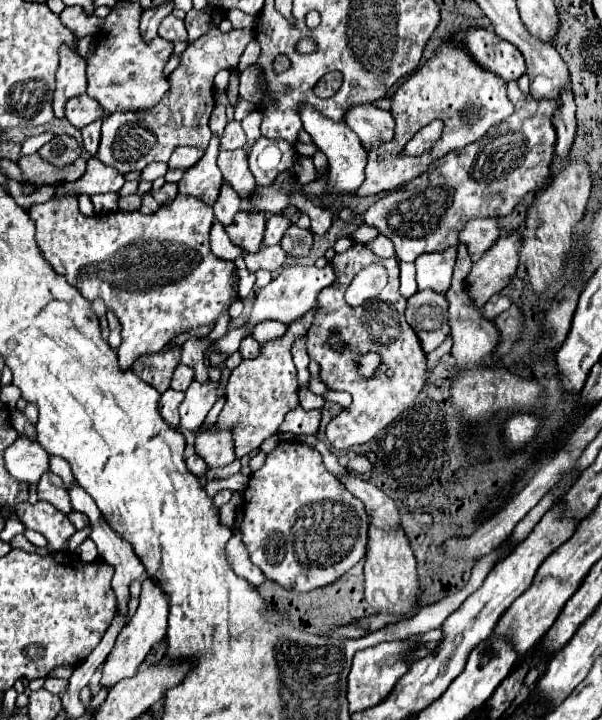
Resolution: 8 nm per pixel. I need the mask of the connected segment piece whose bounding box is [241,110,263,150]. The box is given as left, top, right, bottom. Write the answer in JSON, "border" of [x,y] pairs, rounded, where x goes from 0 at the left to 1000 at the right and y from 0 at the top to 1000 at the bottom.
{"border":[[[420,153],[400,172],[404,172],[404,181],[410,186],[410,200],[407,200],[407,208],[414,208],[414,203],[434,189],[434,164],[437,164],[437,156],[434,153]]]}

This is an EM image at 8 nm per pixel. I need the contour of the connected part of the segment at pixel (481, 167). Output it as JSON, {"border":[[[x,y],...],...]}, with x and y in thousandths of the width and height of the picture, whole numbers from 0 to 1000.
{"border":[[[846,114],[846,139],[855,147],[855,156],[832,172],[819,175],[806,192],[779,200],[769,208],[749,211],[733,222],[723,222],[713,236],[683,250],[673,261],[646,267],[640,275],[623,281],[606,294],[606,311],[626,317],[656,339],[656,353],[666,364],[689,364],[693,356],[709,350],[733,350],[746,342],[759,342],[759,322],[772,314],[772,306],[782,303],[826,303],[842,300],[855,283],[875,269],[899,261],[912,247],[912,228],[922,211],[922,178],[915,172],[919,153],[925,150],[922,139],[885,139],[879,131],[869,131],[859,122],[859,114]]]}

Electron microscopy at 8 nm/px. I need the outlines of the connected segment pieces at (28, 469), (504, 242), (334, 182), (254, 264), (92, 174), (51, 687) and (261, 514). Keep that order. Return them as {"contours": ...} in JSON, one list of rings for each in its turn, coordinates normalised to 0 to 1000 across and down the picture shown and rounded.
{"contours":[[[[32,606],[32,611],[8,625],[8,647],[28,667],[61,672],[75,653],[81,653],[81,631],[68,617]]],[[[862,322],[832,328],[829,333],[822,333],[819,344],[812,344],[812,350],[806,350],[786,367],[776,394],[776,406],[786,425],[806,425],[819,408],[829,408],[846,394],[862,367],[862,331]]],[[[500,144],[497,147],[497,161],[503,169],[507,183],[517,189],[520,200],[540,211],[543,222],[547,222],[547,261],[553,269],[560,267],[586,267],[600,258],[600,253],[606,250],[606,228],[610,228],[610,208],[603,206],[600,194],[590,189],[590,183],[576,175],[573,167],[556,169],[543,161],[537,161],[533,156],[527,156],[517,144]]],[[[437,342],[434,350],[407,356],[407,367],[414,378],[427,378],[427,375],[457,378],[473,367],[473,358],[477,353],[470,350],[467,342]]],[[[148,219],[141,244],[128,253],[101,256],[98,264],[91,267],[91,272],[105,275],[108,269],[118,269],[118,267],[138,267],[138,269],[148,269],[148,272],[174,269],[174,267],[194,267],[198,269],[204,256],[208,256],[208,247],[204,247],[201,239],[168,228],[161,219]]],[[[81,942],[78,947],[75,947],[75,958],[81,958],[85,964],[95,964],[95,967],[101,967],[105,961],[108,961],[108,956],[111,956],[111,944],[101,944],[101,942]]],[[[487,611],[460,617],[460,622],[444,631],[440,647],[417,658],[404,692],[407,717],[397,739],[414,775],[447,806],[477,819],[517,822],[547,814],[606,772],[606,739],[613,731],[606,703],[580,681],[566,678],[566,669],[537,647],[537,636],[523,622],[487,617]]]]}

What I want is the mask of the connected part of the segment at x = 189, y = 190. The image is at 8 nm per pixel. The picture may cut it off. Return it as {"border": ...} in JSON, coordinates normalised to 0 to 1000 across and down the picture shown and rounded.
{"border":[[[354,189],[347,197],[347,206],[341,217],[307,236],[304,247],[297,250],[297,267],[301,269],[317,269],[337,278],[341,283],[357,283],[364,264],[367,264],[367,236],[360,233],[360,208],[364,208],[364,192]]]}

